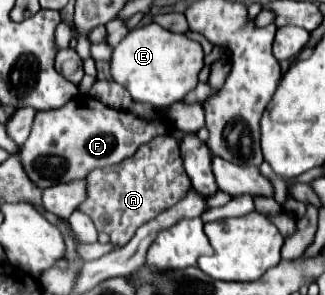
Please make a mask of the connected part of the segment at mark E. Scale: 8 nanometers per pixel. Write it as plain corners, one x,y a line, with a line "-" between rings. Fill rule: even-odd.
149,23
149,25
143,25
143,27
129,31
127,37
115,47
113,59
111,59
111,77
119,85
125,85
135,101
151,103
155,109
163,109
163,107
169,107
169,105
181,101
191,89
197,87
199,71
203,69
203,57
205,57
203,47
197,41
189,39
187,35
171,33
157,23

